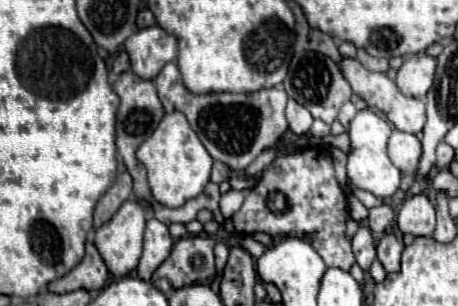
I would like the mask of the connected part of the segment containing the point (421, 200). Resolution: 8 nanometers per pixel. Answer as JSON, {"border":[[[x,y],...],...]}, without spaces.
{"border":[[[425,193],[411,195],[399,209],[397,223],[403,233],[411,233],[415,237],[431,237],[436,226],[435,207]]]}

